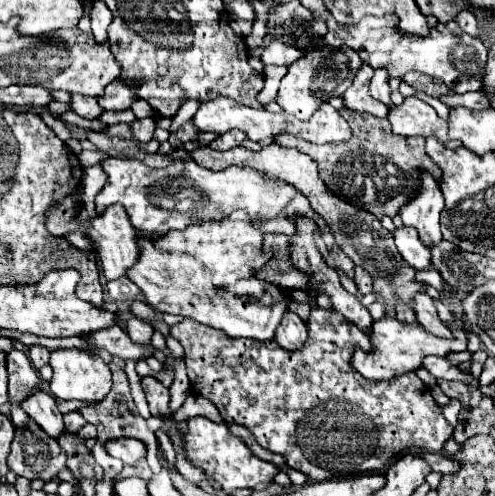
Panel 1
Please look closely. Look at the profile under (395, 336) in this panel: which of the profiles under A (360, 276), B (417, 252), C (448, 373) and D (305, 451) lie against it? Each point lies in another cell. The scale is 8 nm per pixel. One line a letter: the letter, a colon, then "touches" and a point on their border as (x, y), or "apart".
A: apart
B: apart
C: touches (429, 356)
D: touches (367, 350)

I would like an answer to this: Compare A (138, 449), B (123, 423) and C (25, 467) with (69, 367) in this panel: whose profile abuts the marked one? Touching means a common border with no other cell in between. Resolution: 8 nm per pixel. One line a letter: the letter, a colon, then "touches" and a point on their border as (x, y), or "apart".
A: apart
B: touches (111, 384)
C: apart

